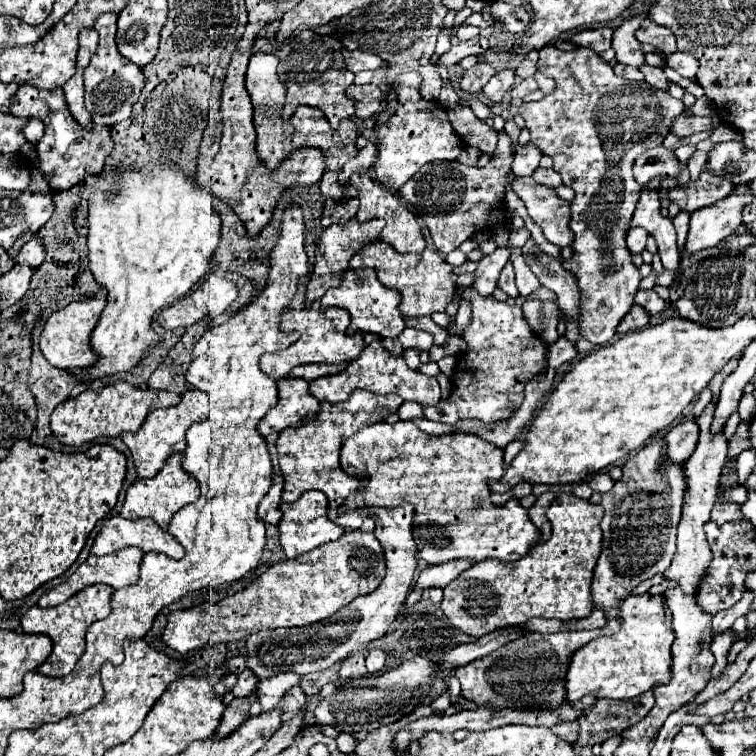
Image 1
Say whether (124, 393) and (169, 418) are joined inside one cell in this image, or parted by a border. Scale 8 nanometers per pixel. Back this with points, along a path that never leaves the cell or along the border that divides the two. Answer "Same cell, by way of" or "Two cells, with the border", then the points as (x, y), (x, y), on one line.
Two cells, with the border (120, 437), (125, 433), (139, 431), (141, 425), (145, 422), (146, 416), (151, 411), (168, 409), (175, 406), (181, 400), (181, 396)

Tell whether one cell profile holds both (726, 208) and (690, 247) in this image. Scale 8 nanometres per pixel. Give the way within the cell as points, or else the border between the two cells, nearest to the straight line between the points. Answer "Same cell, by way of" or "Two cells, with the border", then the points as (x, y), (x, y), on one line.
Same cell, by way of (711, 230)

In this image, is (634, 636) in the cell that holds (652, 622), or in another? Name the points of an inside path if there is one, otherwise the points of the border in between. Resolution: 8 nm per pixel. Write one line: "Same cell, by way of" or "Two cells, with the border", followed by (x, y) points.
Same cell, by way of (642, 627)

